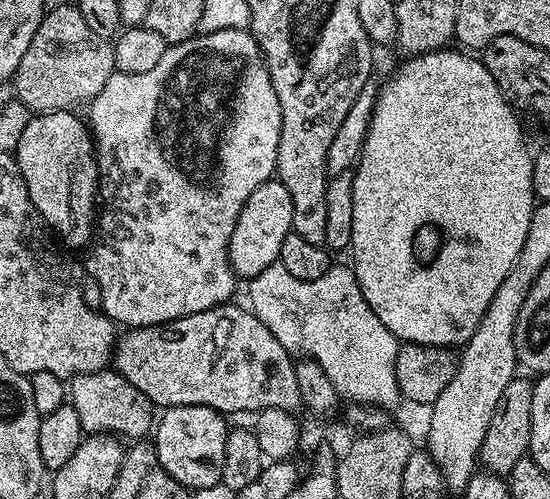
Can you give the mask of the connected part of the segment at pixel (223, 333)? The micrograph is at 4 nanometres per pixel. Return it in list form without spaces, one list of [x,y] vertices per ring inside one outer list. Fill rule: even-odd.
[[[226,304],[195,312],[163,326],[129,328],[118,337],[111,354],[111,366],[122,374],[154,407],[199,404],[215,408],[220,414],[232,416],[244,410],[260,412],[278,406],[281,410],[297,412],[302,409],[299,384],[295,384],[295,362],[289,351],[271,336],[271,332],[244,305]]]

